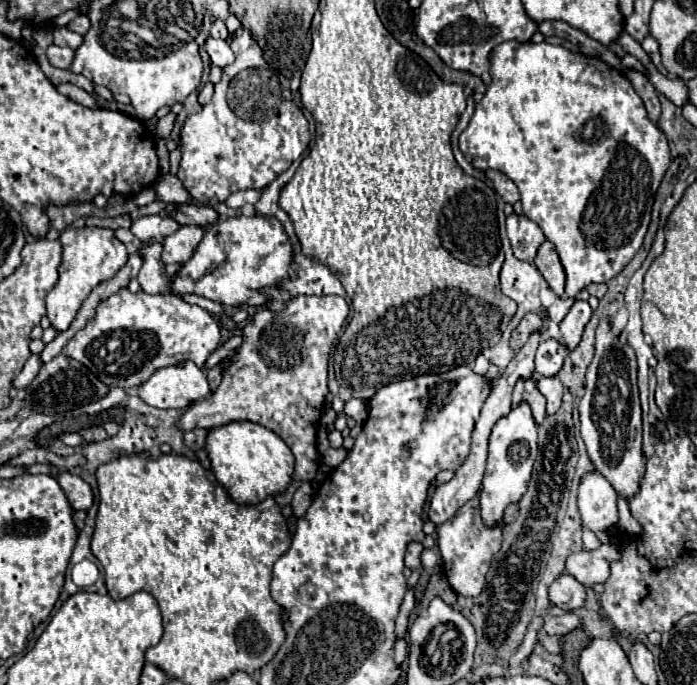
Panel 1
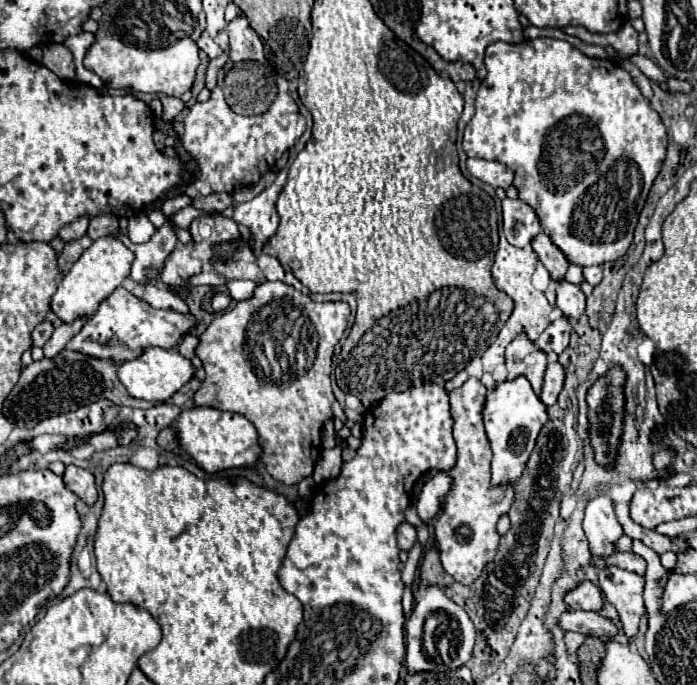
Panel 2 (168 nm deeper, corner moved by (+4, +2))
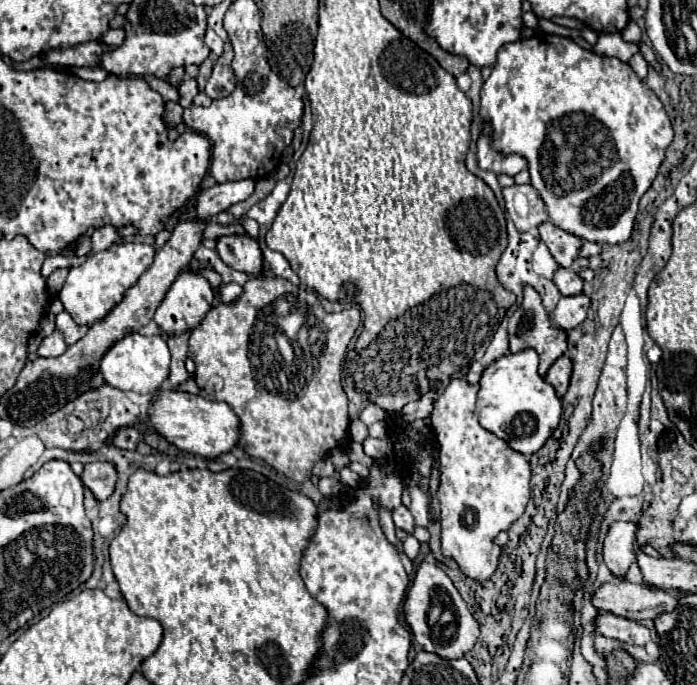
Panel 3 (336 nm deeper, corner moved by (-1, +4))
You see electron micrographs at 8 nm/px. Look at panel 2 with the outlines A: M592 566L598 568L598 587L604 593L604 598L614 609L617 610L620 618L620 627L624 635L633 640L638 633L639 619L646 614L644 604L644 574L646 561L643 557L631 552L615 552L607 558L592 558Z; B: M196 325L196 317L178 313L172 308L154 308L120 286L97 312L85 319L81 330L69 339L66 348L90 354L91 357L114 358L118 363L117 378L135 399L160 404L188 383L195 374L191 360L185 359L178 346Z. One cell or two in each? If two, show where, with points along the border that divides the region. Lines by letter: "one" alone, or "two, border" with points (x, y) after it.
A: two, border (598, 568), (605, 564), (612, 564), (643, 576)
B: two, border (177, 348), (148, 345), (136, 357), (130, 357), (118, 364)

